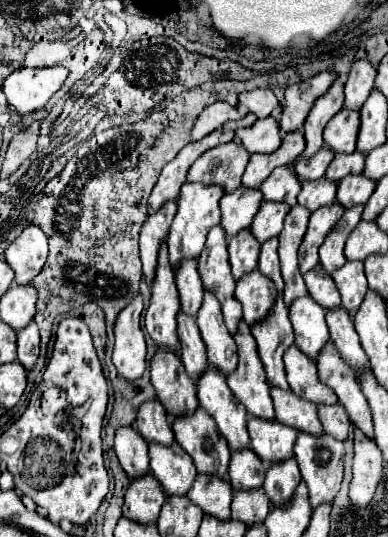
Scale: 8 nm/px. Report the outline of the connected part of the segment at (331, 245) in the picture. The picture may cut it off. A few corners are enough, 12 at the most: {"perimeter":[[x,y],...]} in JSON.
{"perimeter":[[348,208],[320,246],[320,264],[334,274],[346,264],[344,244],[362,208]]}

